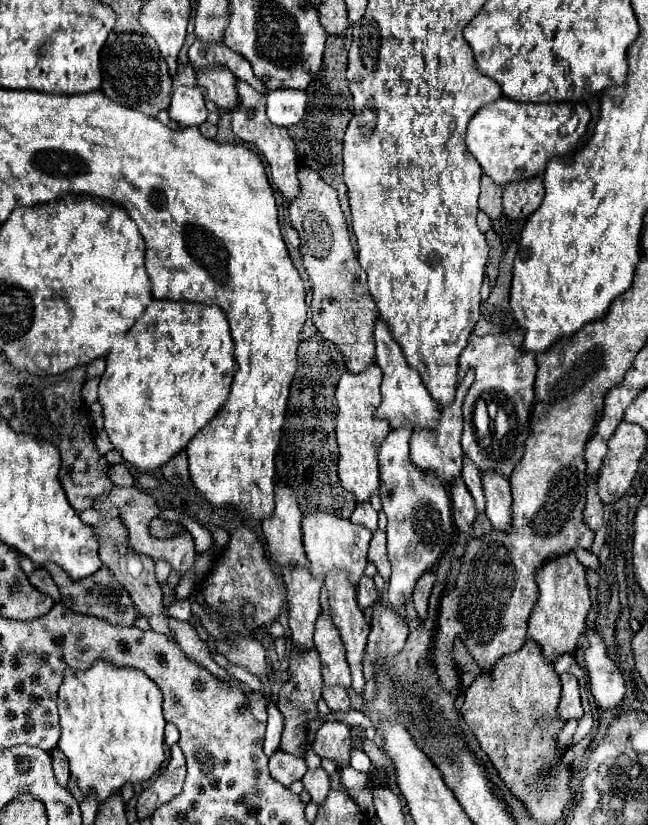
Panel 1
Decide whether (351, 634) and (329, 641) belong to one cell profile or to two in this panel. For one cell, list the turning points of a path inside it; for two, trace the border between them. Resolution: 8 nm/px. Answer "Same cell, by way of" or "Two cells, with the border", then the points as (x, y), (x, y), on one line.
Two cells, with the border (324, 614), (329, 615), (329, 620), (333, 623), (333, 626), (336, 626), (337, 632), (340, 634), (348, 664)

